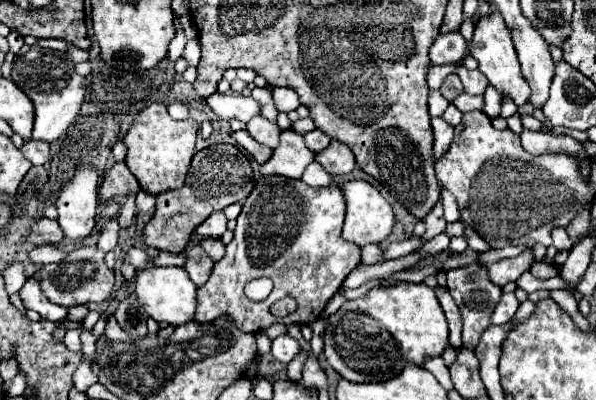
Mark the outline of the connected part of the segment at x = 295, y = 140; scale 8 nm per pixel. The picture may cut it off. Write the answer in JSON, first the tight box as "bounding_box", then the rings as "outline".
{"bounding_box":[261,129,315,179],"outline":[[[291,129],[281,133],[279,147],[273,151],[271,159],[261,165],[261,175],[281,175],[287,179],[301,179],[305,167],[315,159],[303,137]]]}

